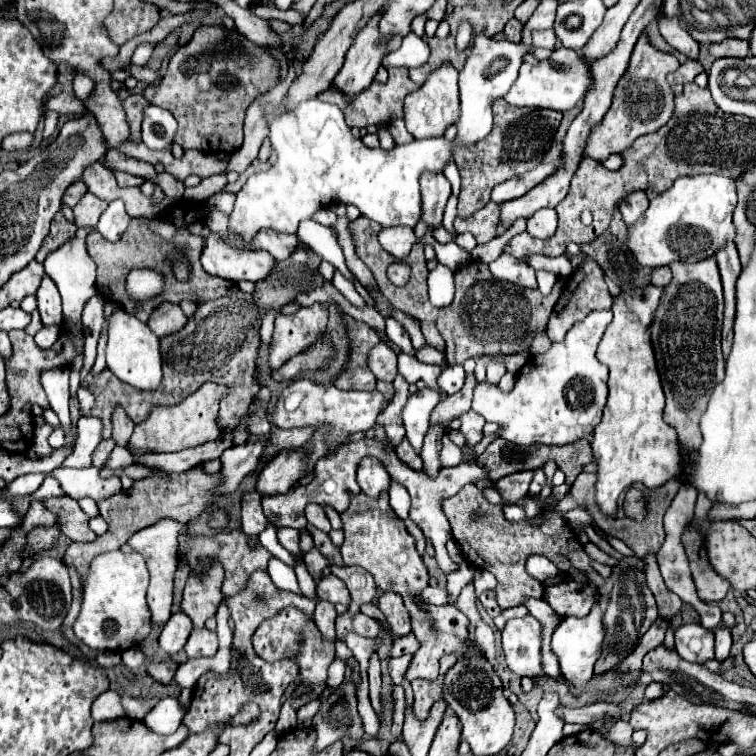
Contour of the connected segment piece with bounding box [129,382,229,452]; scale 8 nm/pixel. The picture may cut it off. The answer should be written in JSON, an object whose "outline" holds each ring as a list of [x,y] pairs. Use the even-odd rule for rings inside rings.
{"outline":[[[205,382],[195,394],[185,398],[181,404],[169,406],[169,408],[163,408],[163,406],[153,408],[147,422],[141,422],[135,426],[129,446],[133,450],[147,450],[147,452],[179,452],[185,448],[201,446],[209,440],[217,440],[223,434],[223,430],[217,424],[217,416],[219,416],[219,402],[225,394],[229,394],[229,386]]]}

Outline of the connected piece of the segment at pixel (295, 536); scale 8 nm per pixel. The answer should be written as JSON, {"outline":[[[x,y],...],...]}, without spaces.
{"outline":[[[278,528],[277,537],[279,542],[281,542],[281,546],[283,548],[287,548],[291,554],[305,554],[303,550],[301,550],[301,546],[299,546],[299,532],[292,528]]]}

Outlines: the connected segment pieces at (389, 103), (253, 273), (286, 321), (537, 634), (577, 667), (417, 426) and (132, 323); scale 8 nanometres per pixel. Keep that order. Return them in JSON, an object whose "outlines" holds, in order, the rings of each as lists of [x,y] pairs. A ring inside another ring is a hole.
{"outlines":[[[[390,68],[388,69],[388,73],[387,84],[381,84],[381,82],[373,80],[367,90],[359,92],[359,94],[353,96],[353,98],[349,98],[349,96],[343,94],[341,90],[335,90],[333,86],[331,86],[329,90],[321,92],[317,98],[319,98],[319,100],[325,100],[325,102],[331,102],[331,104],[337,104],[337,106],[343,110],[343,114],[345,114],[345,118],[347,118],[347,124],[349,124],[351,128],[353,128],[353,126],[357,126],[357,128],[367,128],[367,126],[377,124],[377,122],[387,122],[387,124],[391,124],[395,118],[401,118],[401,116],[403,116],[403,98],[405,98],[409,92],[417,90],[419,86],[409,78],[409,74],[407,74],[405,68]]],[[[209,234],[201,254],[201,264],[207,274],[237,282],[249,280],[257,282],[273,270],[271,254],[263,250],[233,250],[225,246],[225,240],[219,234]]],[[[323,304],[301,308],[295,314],[277,314],[273,340],[269,348],[269,366],[281,368],[293,354],[313,344],[313,338],[327,326],[327,310]]],[[[527,614],[525,618],[513,618],[503,628],[503,650],[507,666],[519,674],[529,676],[535,684],[541,684],[545,678],[541,662],[543,646],[543,624]]],[[[597,598],[597,602],[593,604],[593,608],[587,616],[563,618],[553,632],[551,650],[559,660],[561,674],[565,676],[567,682],[573,684],[573,688],[577,692],[581,692],[581,688],[593,678],[593,664],[597,662],[597,658],[603,652],[603,638],[605,638],[605,626],[603,626],[603,602],[601,602],[601,598]]],[[[423,388],[409,394],[407,404],[403,406],[403,412],[401,412],[403,426],[407,430],[407,438],[411,446],[415,446],[417,452],[421,450],[425,430],[429,428],[429,416],[437,404],[439,404],[439,396],[433,390]]],[[[117,310],[109,320],[109,342],[105,348],[107,368],[123,382],[137,390],[157,390],[163,384],[163,362],[161,362],[161,340],[149,326],[125,310]]]]}

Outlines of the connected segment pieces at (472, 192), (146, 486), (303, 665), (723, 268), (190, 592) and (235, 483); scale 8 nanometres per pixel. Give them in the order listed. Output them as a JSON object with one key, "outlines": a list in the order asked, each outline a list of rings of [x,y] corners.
{"outlines":[[[[503,98],[493,104],[493,118],[495,124],[489,138],[477,142],[477,146],[471,146],[469,150],[461,150],[461,154],[455,154],[455,164],[461,174],[459,216],[463,218],[481,210],[489,202],[489,194],[495,184],[537,166],[543,160],[543,154],[549,150],[553,136],[561,124],[561,112],[541,108],[517,108]]],[[[197,464],[187,472],[157,472],[149,478],[137,480],[129,492],[119,492],[119,494],[111,496],[109,500],[97,502],[99,514],[109,524],[109,530],[105,534],[97,536],[89,544],[71,542],[63,554],[63,564],[73,566],[81,576],[81,592],[85,586],[85,578],[89,574],[89,566],[99,554],[119,550],[131,534],[135,534],[147,526],[153,526],[155,522],[159,522],[163,518],[173,518],[177,522],[187,522],[187,520],[199,518],[199,514],[203,514],[203,510],[211,508],[215,498],[219,498],[219,494],[217,494],[219,482],[221,482],[221,472],[207,474],[203,470],[203,466]]],[[[289,608],[289,610],[281,610],[281,614],[277,614],[275,618],[265,620],[257,632],[253,634],[253,648],[261,658],[285,658],[285,656],[295,656],[299,660],[299,676],[303,682],[313,684],[315,690],[311,696],[295,700],[295,708],[307,704],[309,700],[317,698],[323,688],[325,688],[325,678],[327,678],[327,668],[329,664],[335,660],[335,646],[333,642],[325,642],[321,638],[321,632],[317,630],[313,620],[307,620],[297,608]]],[[[733,242],[723,246],[717,254],[717,264],[723,280],[723,292],[725,292],[725,320],[723,320],[723,356],[729,356],[731,342],[733,342],[733,320],[735,320],[735,282],[741,274],[739,254]]],[[[213,564],[203,578],[197,578],[195,574],[187,578],[181,612],[191,618],[195,630],[203,628],[205,622],[211,616],[215,616],[223,600],[221,582],[223,582],[223,570],[217,564]]],[[[251,440],[243,446],[227,448],[221,454],[221,472],[223,472],[223,484],[219,486],[219,494],[235,492],[241,484],[241,480],[257,470],[259,458],[263,456],[267,448],[265,440]]]]}

